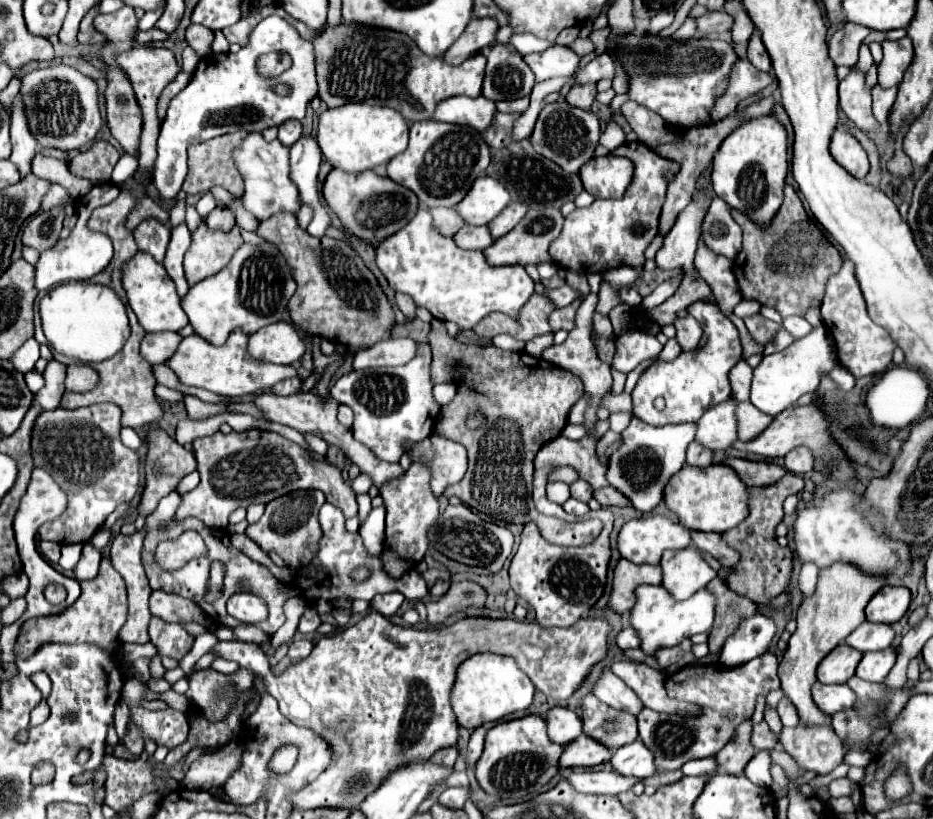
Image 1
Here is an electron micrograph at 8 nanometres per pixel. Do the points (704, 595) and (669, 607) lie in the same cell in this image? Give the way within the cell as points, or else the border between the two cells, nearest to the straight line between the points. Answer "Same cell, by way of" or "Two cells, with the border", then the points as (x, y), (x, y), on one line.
Same cell, by way of (677, 611)

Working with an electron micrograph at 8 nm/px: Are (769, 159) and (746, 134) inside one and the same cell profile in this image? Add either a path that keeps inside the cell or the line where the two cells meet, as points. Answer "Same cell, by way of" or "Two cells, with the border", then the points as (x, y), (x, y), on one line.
Same cell, by way of (752, 153)

